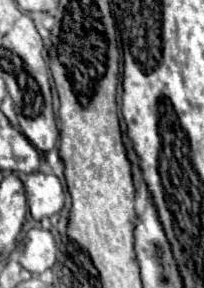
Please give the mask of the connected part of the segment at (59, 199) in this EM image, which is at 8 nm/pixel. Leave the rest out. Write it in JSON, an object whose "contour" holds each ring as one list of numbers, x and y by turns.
{"contour":[[30,173,24,177,26,199,34,221,42,221,54,213,58,213,64,205,64,191,60,179,52,173]]}

